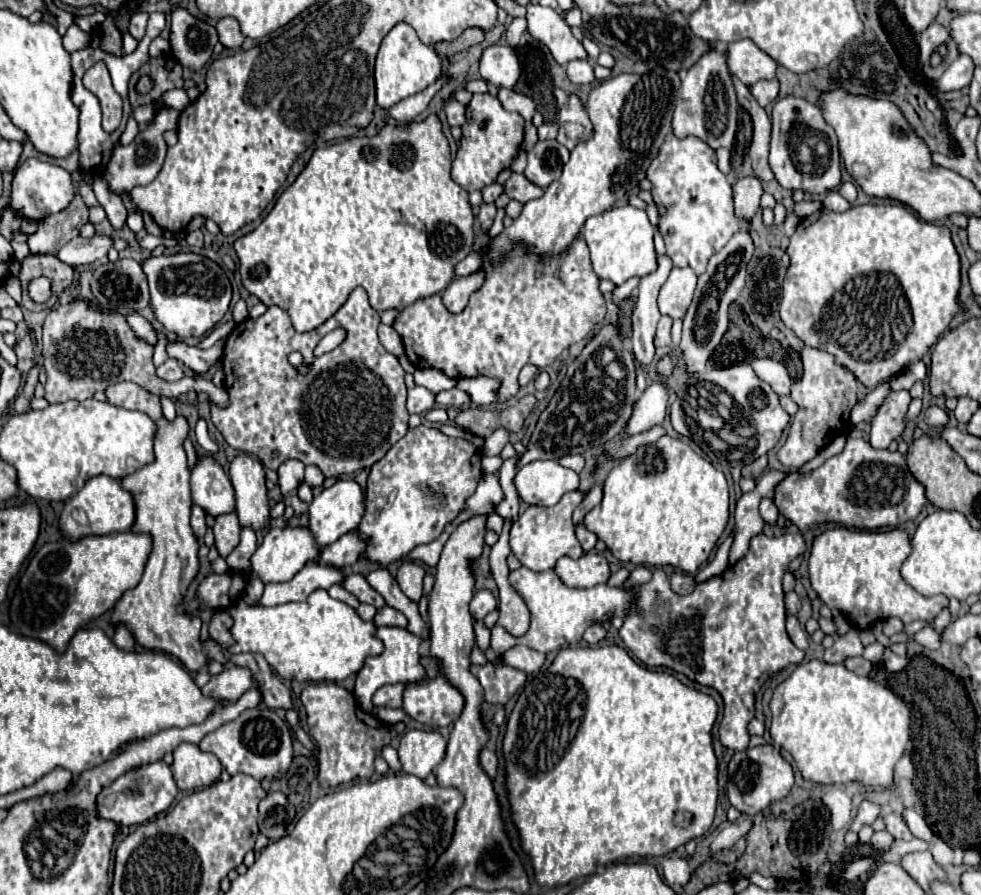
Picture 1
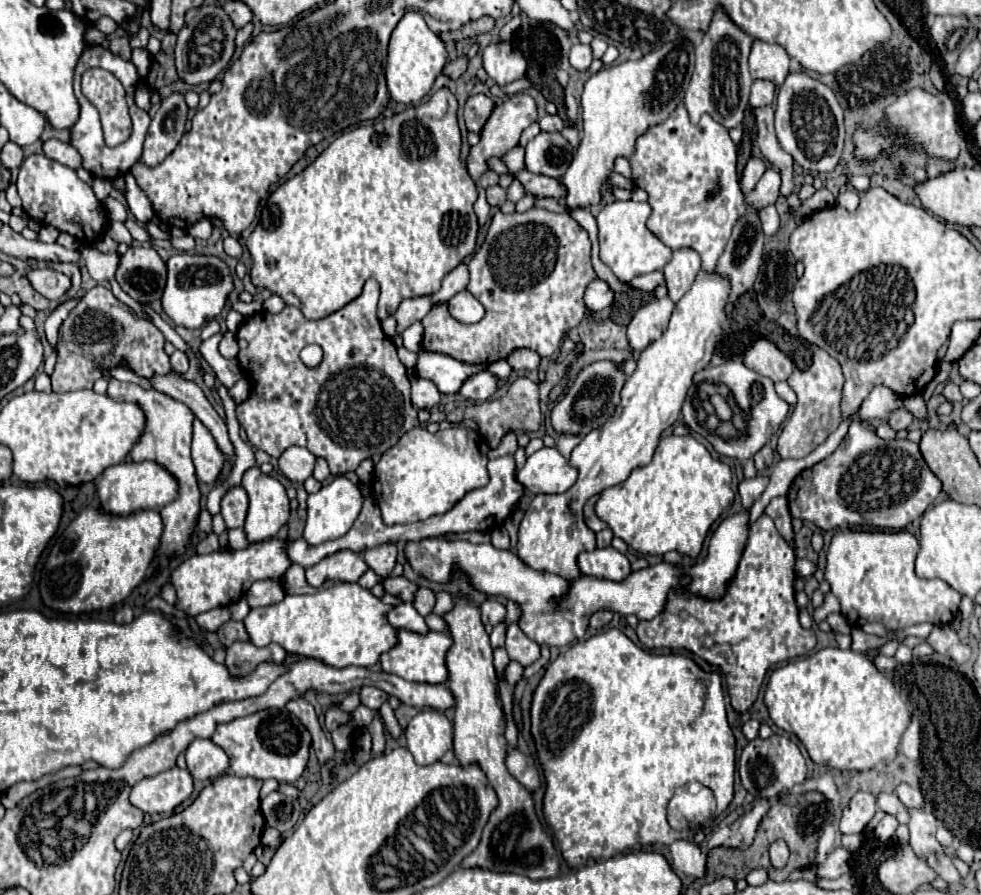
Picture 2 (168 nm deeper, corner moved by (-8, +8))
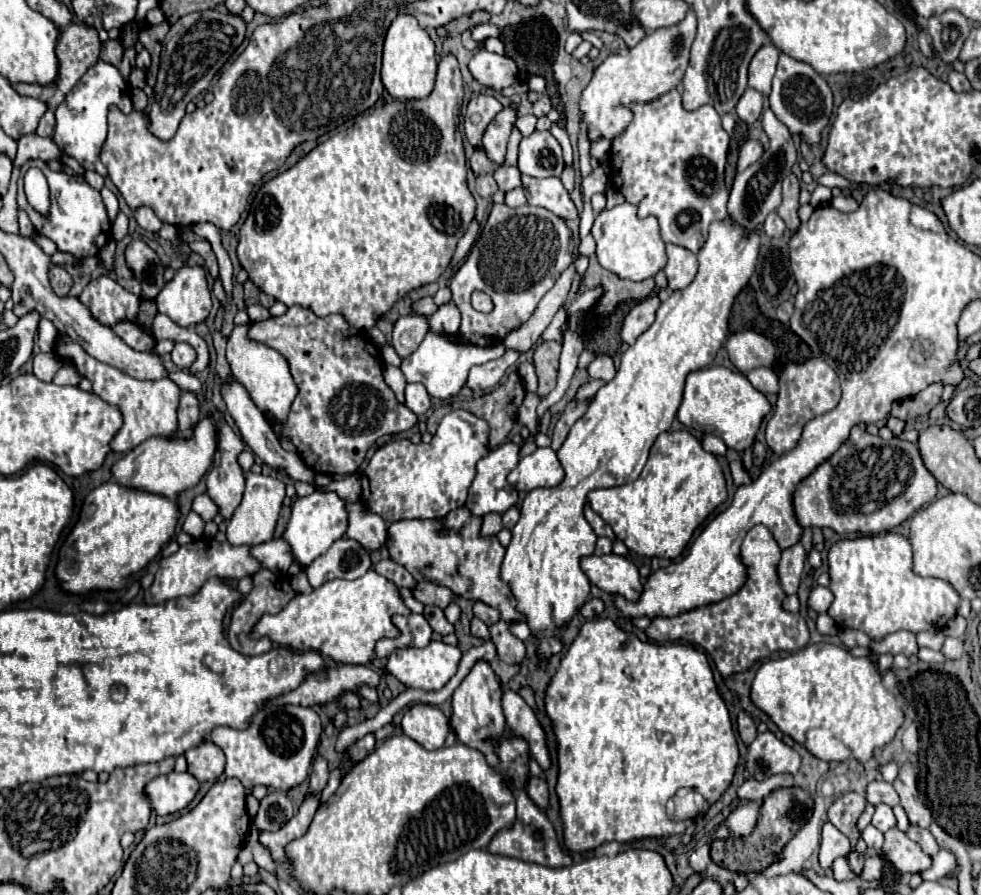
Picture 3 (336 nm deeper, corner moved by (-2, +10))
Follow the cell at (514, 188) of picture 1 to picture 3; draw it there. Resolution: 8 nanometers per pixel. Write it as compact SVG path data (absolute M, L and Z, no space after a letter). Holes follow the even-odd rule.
M522 176L522 188L528 204L542 206L562 220L578 220L578 210L564 190L560 178L532 178Z

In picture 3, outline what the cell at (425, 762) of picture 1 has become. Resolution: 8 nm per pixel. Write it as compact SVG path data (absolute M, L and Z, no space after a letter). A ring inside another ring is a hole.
M418 702L406 710L402 718L402 730L426 750L438 750L444 746L450 726L448 718L438 706Z

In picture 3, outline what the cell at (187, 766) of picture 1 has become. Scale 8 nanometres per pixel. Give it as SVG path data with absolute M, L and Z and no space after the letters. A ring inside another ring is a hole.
M206 740L200 746L190 748L184 756L188 760L188 772L198 782L214 782L226 766L224 752L212 740Z

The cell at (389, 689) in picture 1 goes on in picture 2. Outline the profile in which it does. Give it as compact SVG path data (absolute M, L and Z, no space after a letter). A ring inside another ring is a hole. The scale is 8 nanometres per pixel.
M364 686L360 690L360 698L362 698L362 704L370 706L370 708L380 708L384 700L388 700L390 696L386 696L386 692L382 692L380 688L374 688L374 686Z

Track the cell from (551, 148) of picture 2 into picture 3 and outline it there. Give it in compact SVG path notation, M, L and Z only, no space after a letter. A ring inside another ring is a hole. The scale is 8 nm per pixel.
M536 130L522 138L518 154L518 168L522 174L536 178L560 176L562 166L562 146L550 132Z

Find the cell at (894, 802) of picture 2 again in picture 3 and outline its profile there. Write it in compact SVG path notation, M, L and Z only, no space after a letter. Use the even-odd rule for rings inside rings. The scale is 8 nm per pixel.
M874 780L868 784L868 792L866 792L866 800L870 804L888 804L888 806L896 806L900 800L898 800L898 794L894 790L894 786L886 780Z

